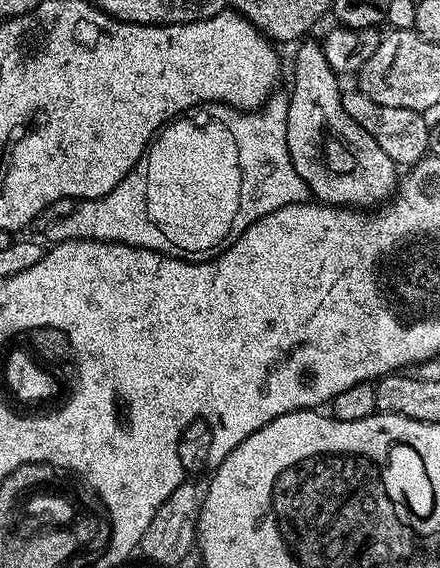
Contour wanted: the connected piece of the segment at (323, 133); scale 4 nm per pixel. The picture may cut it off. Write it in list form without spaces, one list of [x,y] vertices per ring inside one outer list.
[[[311,41],[300,42],[294,48],[295,80],[288,98],[288,149],[292,164],[318,202],[352,209],[378,208],[397,190],[397,164],[345,113],[340,76],[329,65],[322,42],[307,42]]]

